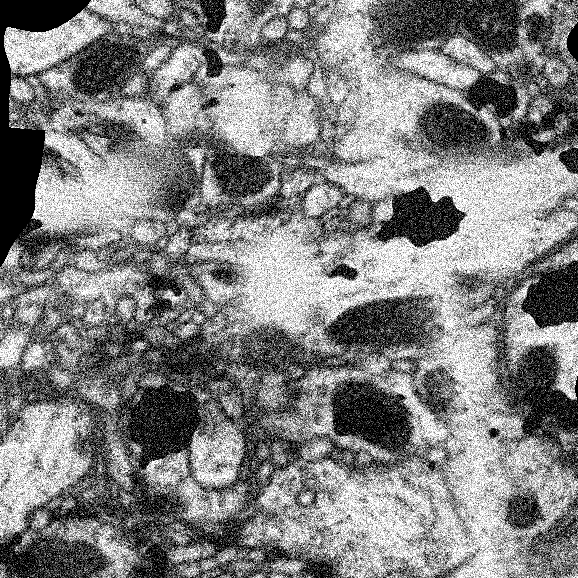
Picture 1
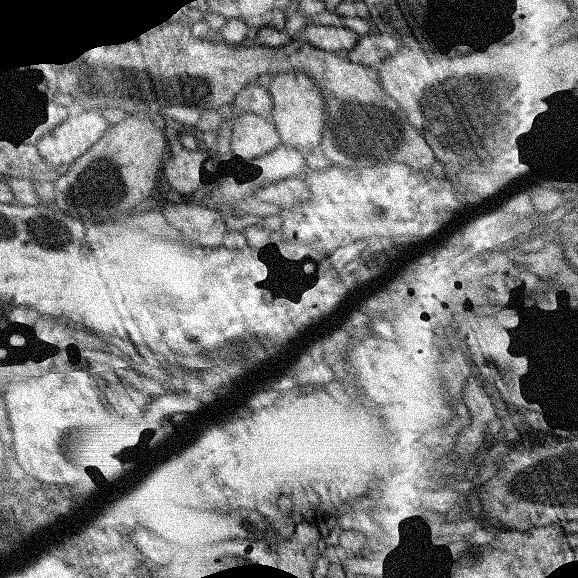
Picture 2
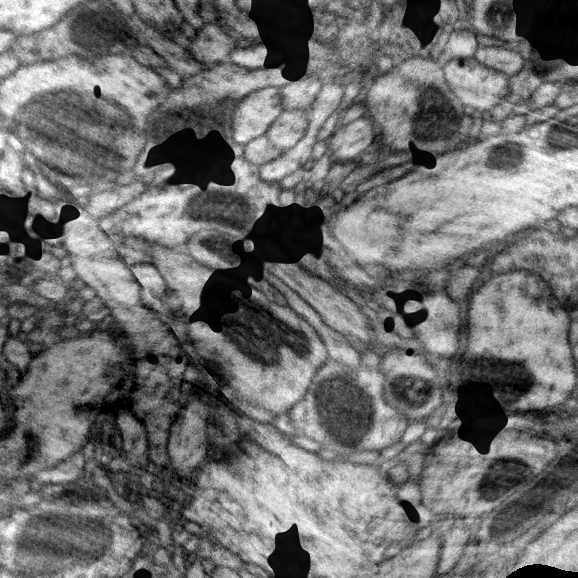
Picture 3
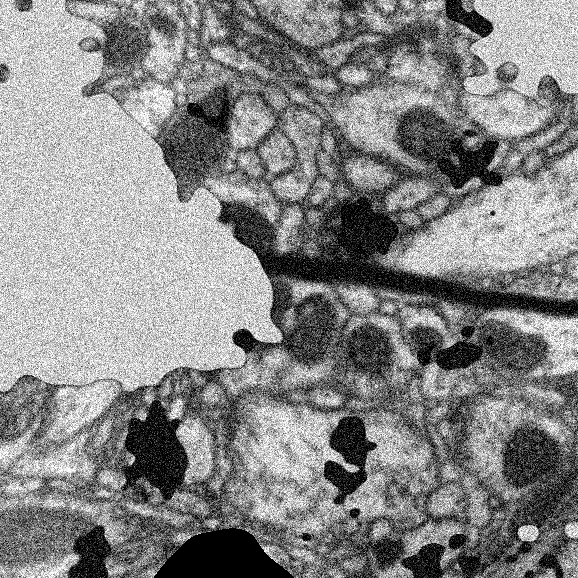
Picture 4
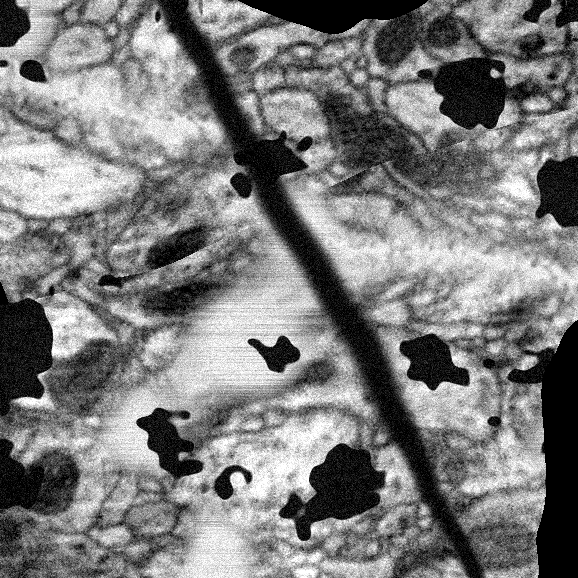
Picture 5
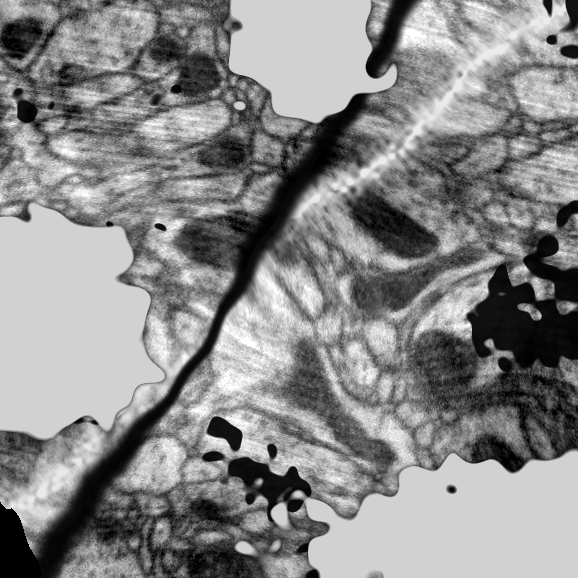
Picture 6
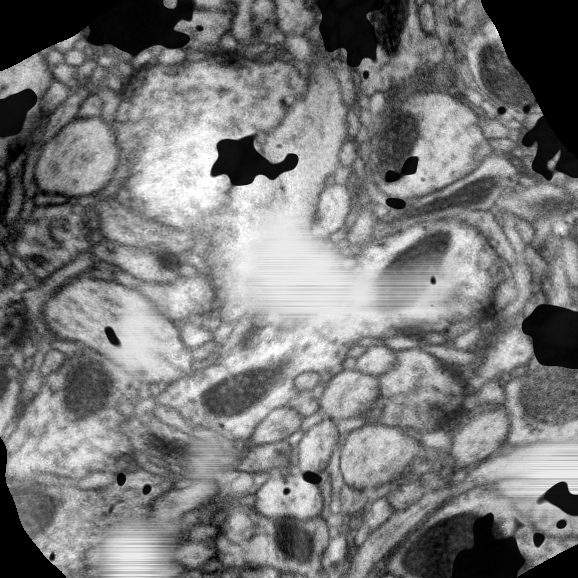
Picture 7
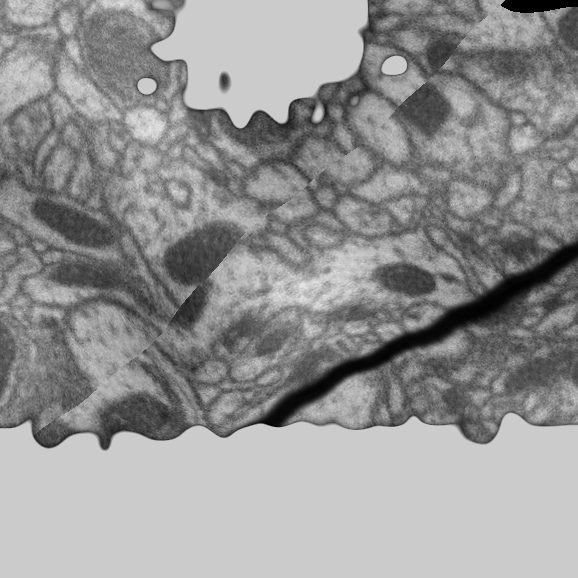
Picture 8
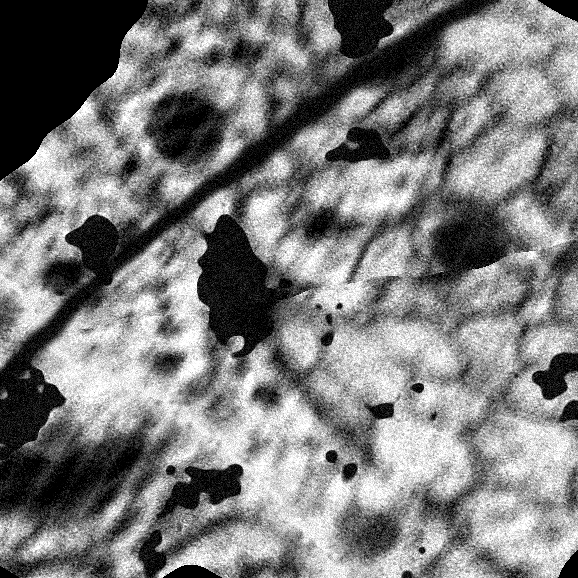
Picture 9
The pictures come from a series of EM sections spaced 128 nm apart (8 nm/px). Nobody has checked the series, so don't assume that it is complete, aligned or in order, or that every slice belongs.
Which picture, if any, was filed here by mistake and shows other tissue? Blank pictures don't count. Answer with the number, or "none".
9

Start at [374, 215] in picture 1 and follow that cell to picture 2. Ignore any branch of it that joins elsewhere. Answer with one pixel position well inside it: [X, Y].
[203, 228]

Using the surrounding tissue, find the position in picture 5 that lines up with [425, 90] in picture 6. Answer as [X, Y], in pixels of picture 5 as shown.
[160, 84]

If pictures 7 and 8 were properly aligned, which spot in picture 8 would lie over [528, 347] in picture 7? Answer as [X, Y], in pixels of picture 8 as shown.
[139, 118]

